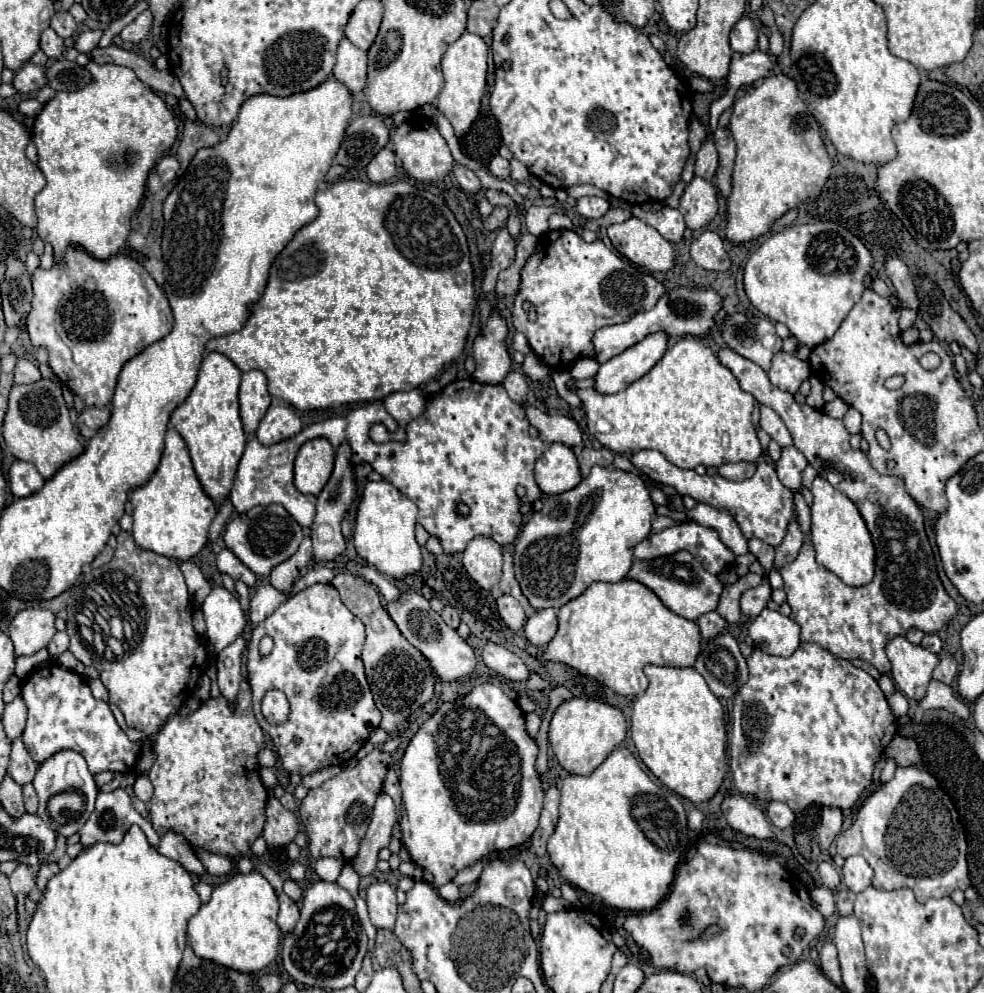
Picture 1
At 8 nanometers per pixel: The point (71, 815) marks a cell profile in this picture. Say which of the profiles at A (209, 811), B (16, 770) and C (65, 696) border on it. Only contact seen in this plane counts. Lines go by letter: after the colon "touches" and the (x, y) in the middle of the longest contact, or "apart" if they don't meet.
A: apart
B: touches (35, 773)
C: touches (74, 751)

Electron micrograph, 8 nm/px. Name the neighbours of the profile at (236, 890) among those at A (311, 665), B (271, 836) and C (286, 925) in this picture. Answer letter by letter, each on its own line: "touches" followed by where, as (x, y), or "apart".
A: apart
B: apart
C: touches (277, 916)

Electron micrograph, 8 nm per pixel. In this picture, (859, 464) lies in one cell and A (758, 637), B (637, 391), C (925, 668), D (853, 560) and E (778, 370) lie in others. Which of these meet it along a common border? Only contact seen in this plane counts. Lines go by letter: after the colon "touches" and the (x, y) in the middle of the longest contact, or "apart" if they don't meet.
A: touches (798, 625)
B: touches (736, 378)
C: touches (886, 652)
D: touches (868, 533)
E: touches (776, 386)

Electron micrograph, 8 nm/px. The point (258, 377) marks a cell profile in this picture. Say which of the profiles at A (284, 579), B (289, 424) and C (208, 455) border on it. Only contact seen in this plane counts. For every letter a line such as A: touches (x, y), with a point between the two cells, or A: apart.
A: apart
B: touches (262, 418)
C: touches (239, 407)

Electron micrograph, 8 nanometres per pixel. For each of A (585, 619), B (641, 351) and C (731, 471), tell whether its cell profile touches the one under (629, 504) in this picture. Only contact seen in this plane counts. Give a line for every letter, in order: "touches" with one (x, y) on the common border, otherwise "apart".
A: touches (587, 587)
B: apart
C: apart

